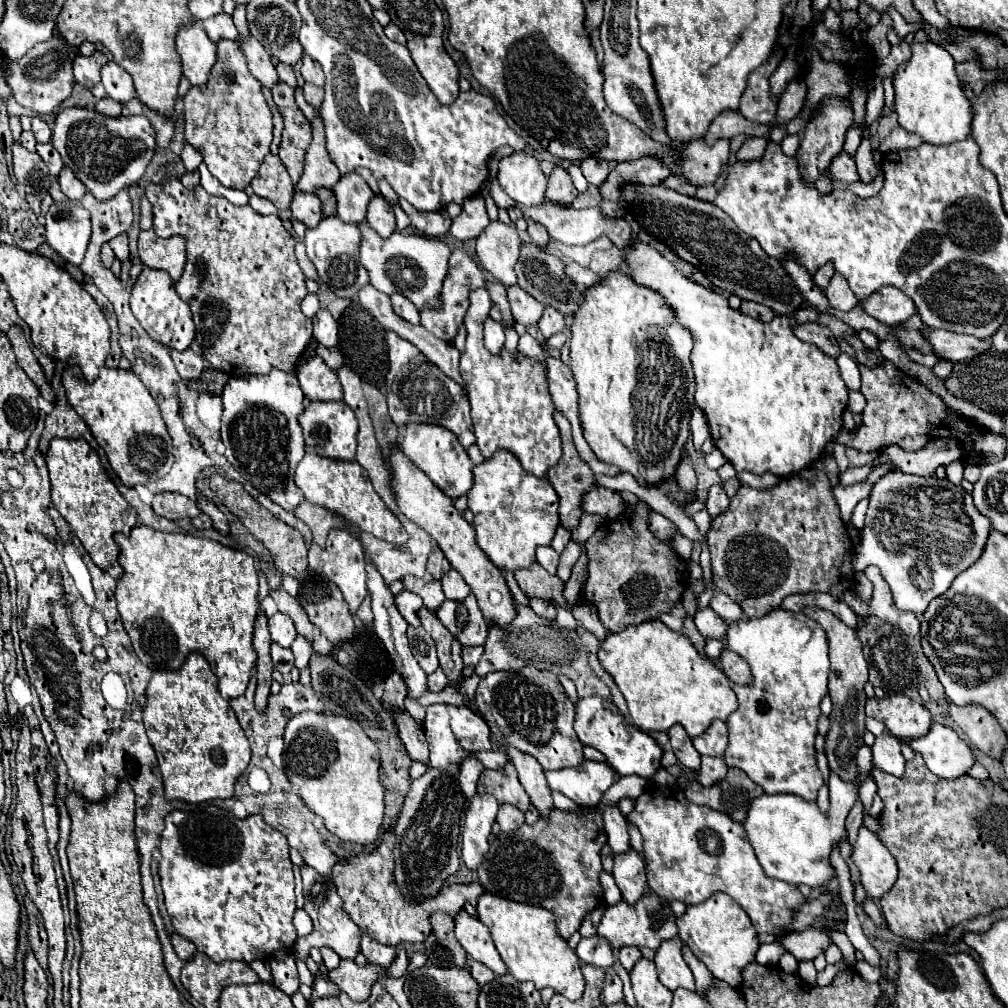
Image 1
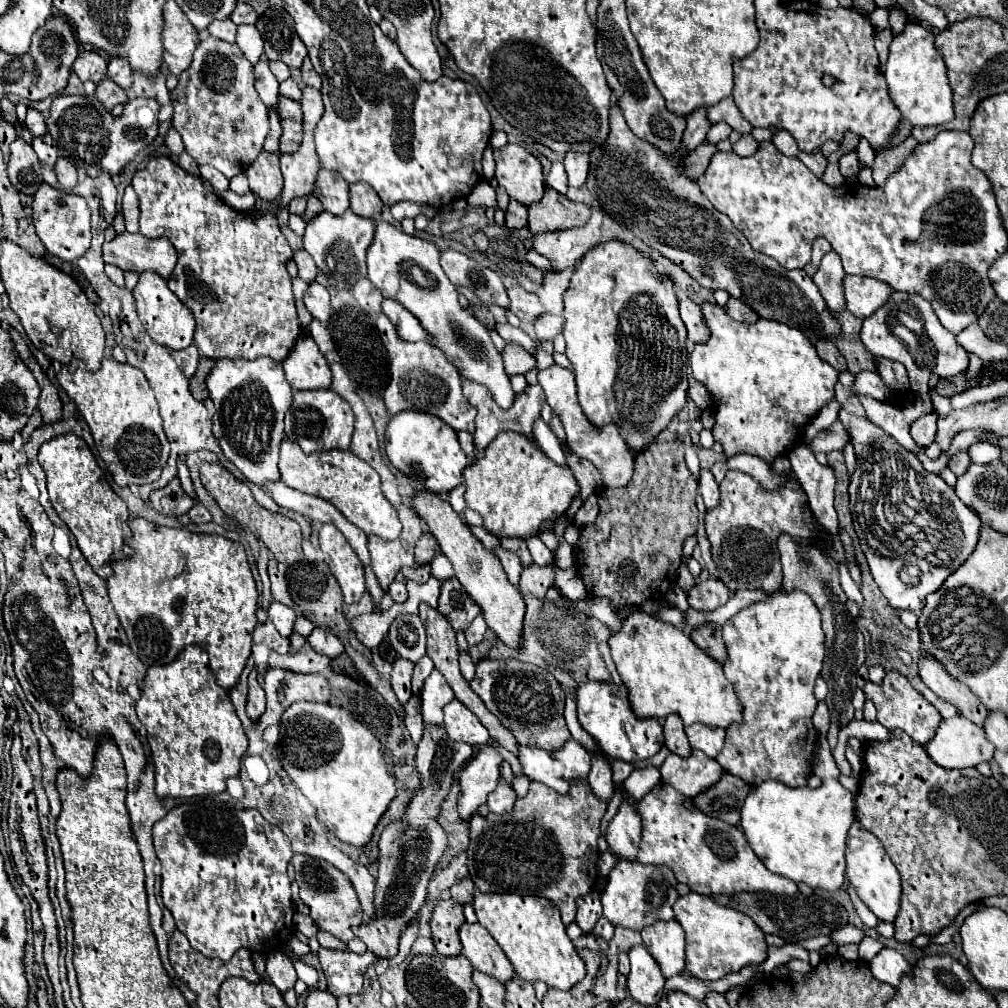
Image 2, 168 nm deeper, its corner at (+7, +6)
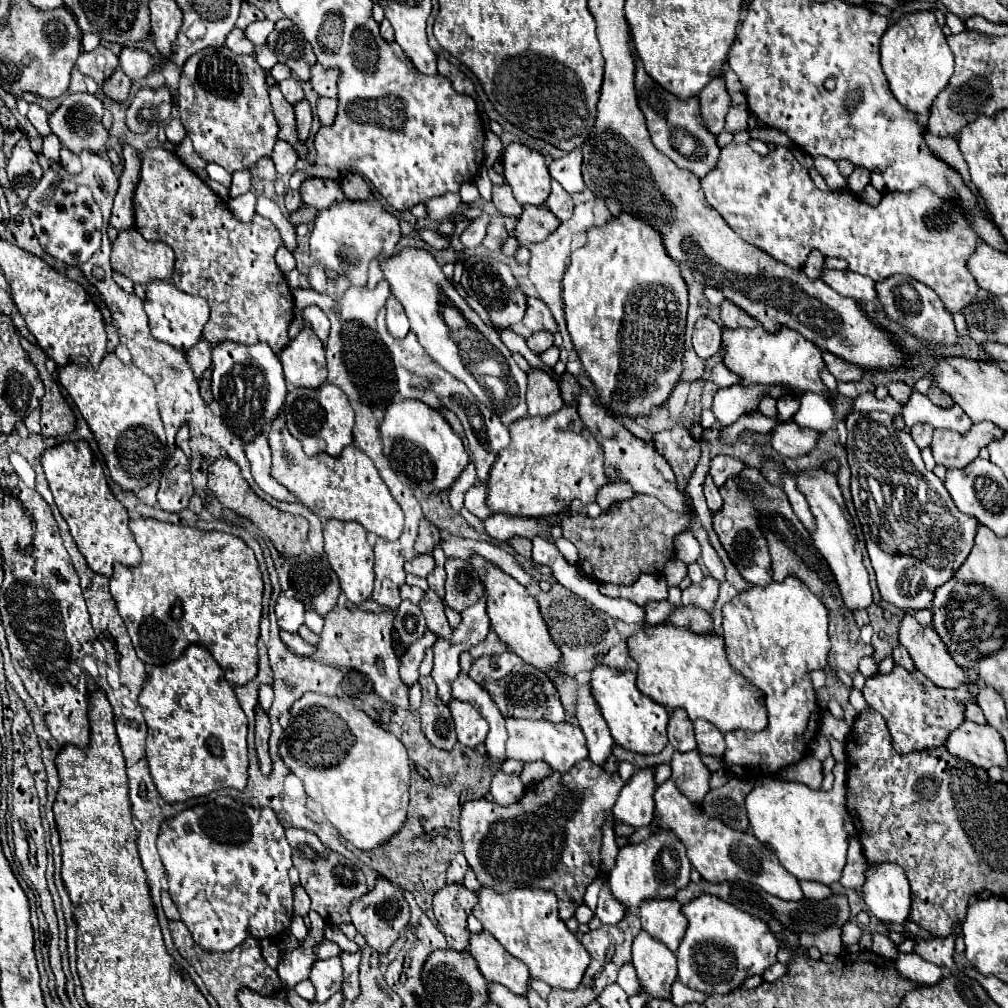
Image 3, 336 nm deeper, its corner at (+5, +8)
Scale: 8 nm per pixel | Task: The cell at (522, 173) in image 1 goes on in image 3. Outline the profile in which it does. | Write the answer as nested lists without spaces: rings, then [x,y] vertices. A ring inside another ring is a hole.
[[[509,144],[503,154],[503,176],[511,186],[513,196],[519,204],[545,204],[549,196],[549,170],[541,152],[531,150],[523,144]]]

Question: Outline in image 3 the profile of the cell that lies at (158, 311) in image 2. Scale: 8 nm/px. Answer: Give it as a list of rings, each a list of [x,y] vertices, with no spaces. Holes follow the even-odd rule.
[[[151,280],[145,286],[145,312],[149,316],[151,334],[157,340],[167,342],[179,350],[195,346],[197,340],[201,338],[205,322],[209,320],[209,304],[203,298],[179,292],[171,282],[161,282],[161,280]]]

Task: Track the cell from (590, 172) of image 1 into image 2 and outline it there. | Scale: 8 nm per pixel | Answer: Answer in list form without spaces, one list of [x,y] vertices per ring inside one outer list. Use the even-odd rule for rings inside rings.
[[[567,152],[563,160],[565,172],[567,172],[567,182],[573,188],[581,188],[587,180],[587,170],[589,170],[589,156],[587,154],[577,154],[577,152]]]

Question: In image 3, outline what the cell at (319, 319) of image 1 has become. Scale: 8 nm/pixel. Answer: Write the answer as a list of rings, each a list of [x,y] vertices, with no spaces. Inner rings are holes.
[[[313,264],[313,266],[311,266],[311,270],[309,270],[309,276],[307,276],[307,280],[309,280],[309,288],[313,288],[315,292],[323,294],[323,292],[327,290],[327,276],[325,276],[325,270],[323,270],[323,266],[319,266],[319,264]]]

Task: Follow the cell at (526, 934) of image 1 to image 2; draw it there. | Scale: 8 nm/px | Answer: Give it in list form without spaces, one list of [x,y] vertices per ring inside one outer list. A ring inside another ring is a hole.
[[[475,892],[473,908],[479,924],[485,926],[495,942],[503,948],[519,978],[527,982],[541,980],[549,988],[559,990],[569,990],[585,978],[585,962],[565,934],[565,926],[553,902],[537,896]]]

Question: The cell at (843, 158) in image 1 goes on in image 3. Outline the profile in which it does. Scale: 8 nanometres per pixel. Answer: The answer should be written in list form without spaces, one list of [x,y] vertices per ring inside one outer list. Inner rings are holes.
[[[855,168],[853,170],[853,174],[847,178],[847,186],[855,192],[855,194],[861,194],[863,192],[863,188],[869,184],[869,180],[871,180],[871,172],[867,170],[867,168]]]

